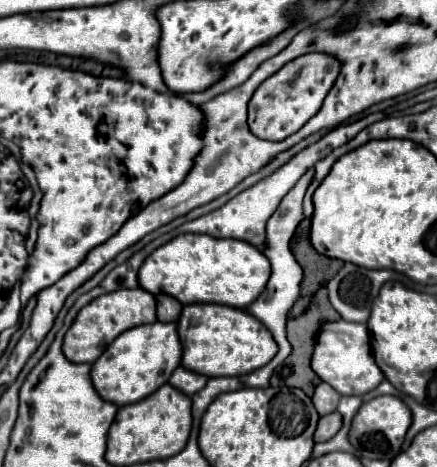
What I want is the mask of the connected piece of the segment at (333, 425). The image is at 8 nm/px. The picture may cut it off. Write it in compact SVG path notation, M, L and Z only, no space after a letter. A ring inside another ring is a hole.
M337 411L323 415L319 419L319 425L317 425L317 431L315 431L315 443L329 441L341 429L341 425L343 425L343 417Z

